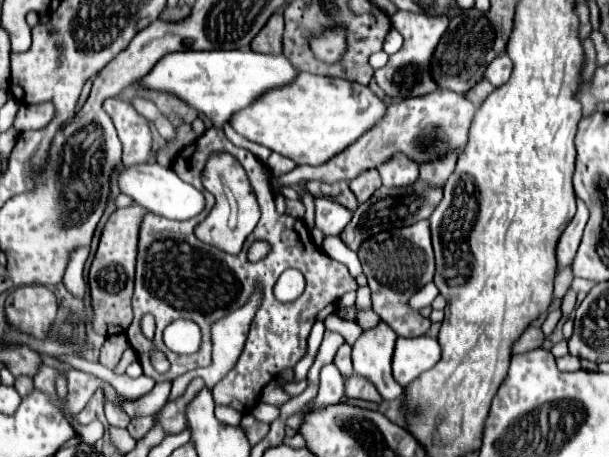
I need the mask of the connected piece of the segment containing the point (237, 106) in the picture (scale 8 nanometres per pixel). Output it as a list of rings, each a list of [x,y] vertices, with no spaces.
[[[249,48],[211,51],[188,49],[162,57],[152,67],[148,77],[140,79],[140,87],[178,97],[194,111],[206,115],[214,129],[222,129],[236,111],[248,107],[268,89],[292,83],[296,75],[298,71],[284,55],[262,55]]]

